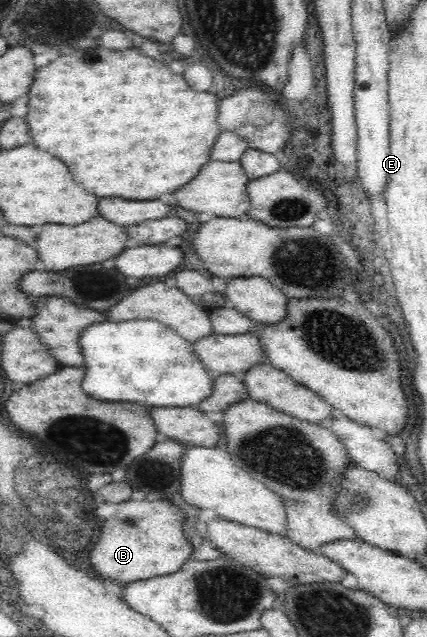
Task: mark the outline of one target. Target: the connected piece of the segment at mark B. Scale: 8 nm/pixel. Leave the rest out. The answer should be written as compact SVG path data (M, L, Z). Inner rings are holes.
M138 496L117 504L116 514L104 520L98 541L88 553L92 571L122 585L178 571L194 553L182 537L184 513L169 501L146 501Z

